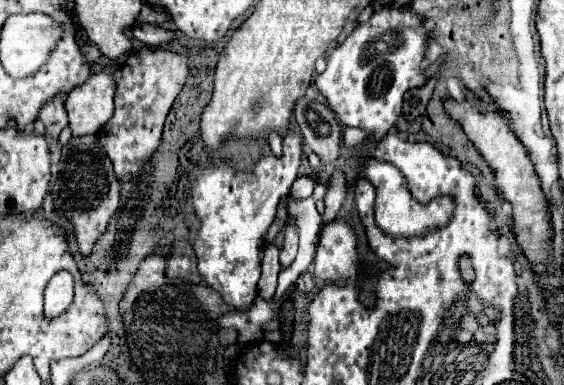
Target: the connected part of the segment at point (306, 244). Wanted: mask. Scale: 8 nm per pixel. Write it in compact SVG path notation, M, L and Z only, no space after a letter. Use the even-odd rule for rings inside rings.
M317 184L311 198L295 200L295 198L287 196L287 214L289 214L289 220L295 222L297 232L299 232L299 252L297 252L297 258L293 260L293 264L289 268L281 270L277 292L285 292L293 284L293 280L297 280L299 274L305 272L309 268L309 264L313 262L315 244L319 240L319 228L323 226L323 220L321 220L319 212L315 210L315 200L323 198L325 192L327 192L327 188L323 184Z

